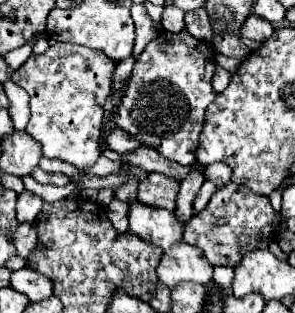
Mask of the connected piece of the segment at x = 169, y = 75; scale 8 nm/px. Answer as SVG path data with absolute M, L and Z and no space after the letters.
M160 31L160 35L146 45L132 69L128 91L116 111L116 125L120 129L124 127L124 131L134 135L146 147L156 149L168 161L192 165L196 161L194 151L198 149L204 111L216 99L216 91L210 83L216 69L212 57L212 45L194 39L188 31Z

